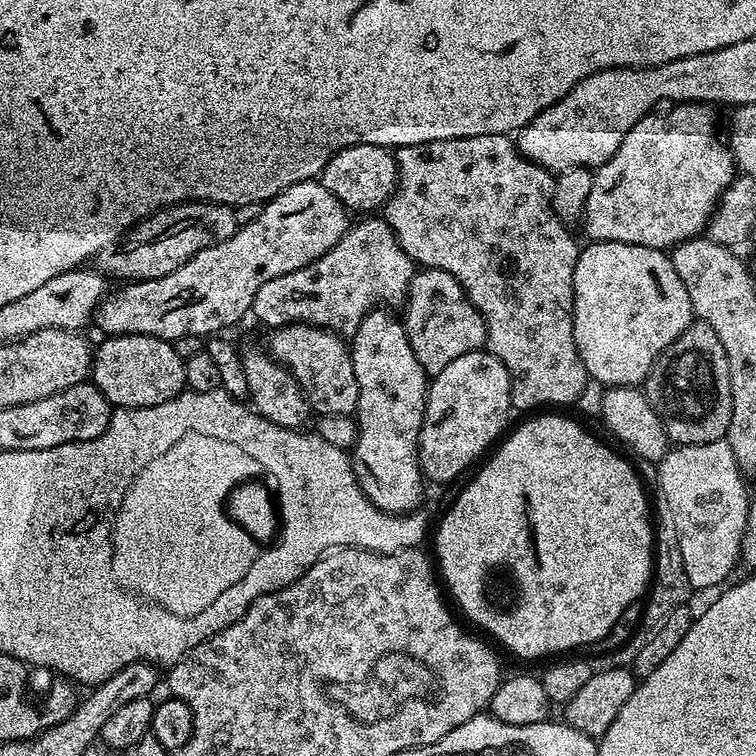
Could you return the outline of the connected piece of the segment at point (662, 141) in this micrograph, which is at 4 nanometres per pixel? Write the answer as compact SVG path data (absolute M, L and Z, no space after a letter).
M676 104L669 107L665 116L656 116L657 114L649 114L644 116L635 126L630 129L622 138L622 146L618 146L618 150L614 154L614 158L610 158L602 167L595 169L592 177L592 185L590 186L590 198L586 198L586 206L584 207L584 215L582 217L582 225L584 224L584 232L589 237L589 241L597 240L613 240L614 242L626 242L634 246L650 246L651 248L659 248L661 250L671 250L683 240L697 239L707 229L708 220L712 217L712 212L716 208L716 203L722 198L722 194L732 184L738 175L736 163L732 161L732 154L728 151L727 143L723 139L716 137L716 116L711 107L707 104Z

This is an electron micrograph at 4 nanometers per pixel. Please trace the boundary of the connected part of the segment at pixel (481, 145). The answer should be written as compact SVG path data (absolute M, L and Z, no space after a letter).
M478 134L470 138L450 138L449 140L439 140L438 142L426 142L425 144L415 144L414 146L402 146L395 149L394 155L396 157L396 170L398 173L398 183L396 190L393 192L392 197L389 198L387 204L382 209L382 218L392 228L392 233L396 236L396 240L402 246L402 250L411 258L413 265L419 266L421 269L437 268L438 270L446 270L446 274L450 274L455 280L460 283L462 290L470 298L470 302L482 314L484 325L488 331L488 339L486 341L487 351L492 352L502 362L502 366L506 366L506 370L510 374L510 386L512 387L512 407L519 410L519 408L536 408L532 410L544 410L547 404L572 404L584 392L584 387L590 384L590 377L586 366L582 362L582 358L576 349L574 342L574 322L572 321L572 307L574 306L574 266L580 257L581 245L576 244L574 237L568 233L569 228L565 221L559 220L556 212L552 208L552 191L554 190L554 176L544 169L540 164L534 164L532 161L526 159L516 146L515 139L511 135L503 136L502 134Z

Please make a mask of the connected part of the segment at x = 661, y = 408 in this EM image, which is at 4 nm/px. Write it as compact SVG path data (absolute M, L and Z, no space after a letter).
M696 320L665 350L648 371L642 385L644 397L658 414L673 445L705 444L727 437L732 413L730 366L718 334L704 321Z

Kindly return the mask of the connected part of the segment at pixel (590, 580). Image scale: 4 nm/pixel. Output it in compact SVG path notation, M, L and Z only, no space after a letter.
M548 414L533 415L536 416L533 420L518 425L512 433L509 431L499 441L495 451L475 469L476 477L457 494L452 509L441 518L440 525L437 528L435 525L434 528L438 572L442 580L444 575L443 583L446 588L448 583L448 588L456 599L455 607L460 607L481 628L481 633L489 632L502 647L509 648L514 655L521 656L524 660L536 660L551 652L568 654L571 653L568 652L571 648L584 650L590 642L598 642L598 638L606 635L610 626L622 618L622 610L637 603L641 599L639 596L643 597L649 591L654 571L654 527L648 521L648 496L644 493L644 484L640 481L639 474L614 449L607 448L598 437L591 436L578 421L571 420L568 416L544 415Z

